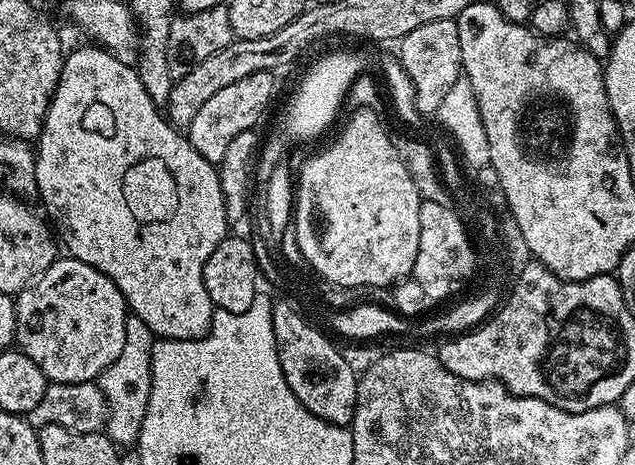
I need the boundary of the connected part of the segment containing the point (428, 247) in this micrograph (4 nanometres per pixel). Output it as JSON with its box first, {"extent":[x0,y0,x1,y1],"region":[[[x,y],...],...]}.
{"extent":[412,201,476,302],"region":[[[421,201],[419,208],[419,244],[418,255],[412,269],[412,279],[436,302],[456,293],[473,274],[476,258],[475,245],[465,221],[453,211],[454,208]]]}

